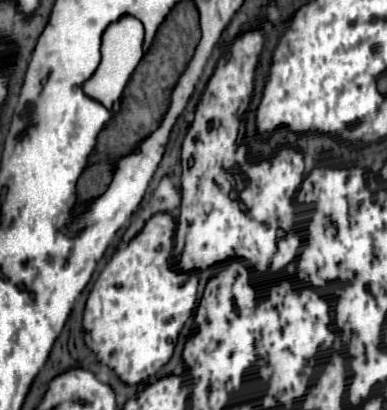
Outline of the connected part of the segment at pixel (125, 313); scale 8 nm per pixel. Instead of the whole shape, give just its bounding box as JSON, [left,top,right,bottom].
[83,215,199,385]

